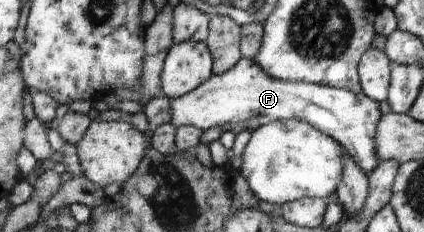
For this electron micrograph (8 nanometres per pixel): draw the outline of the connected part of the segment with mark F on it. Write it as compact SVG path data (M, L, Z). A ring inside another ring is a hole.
M241 58L235 67L221 75L212 75L195 90L183 97L170 99L171 121L173 125L195 126L205 131L221 127L224 123L246 123L255 119L262 126L277 120L289 119L306 121L314 128L332 136L340 142L349 157L360 164L368 180L380 165L377 153L377 130L383 115L378 102L369 99L368 95L353 93L348 89L322 86L305 81L285 81L275 79L260 67L254 60Z

